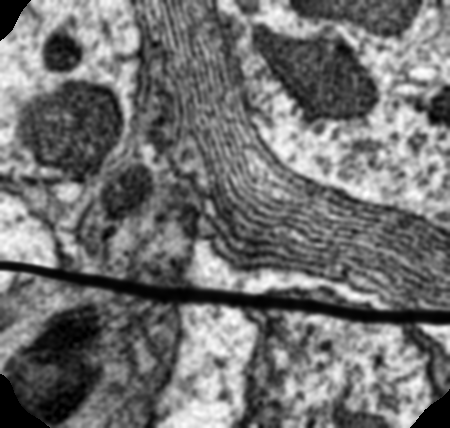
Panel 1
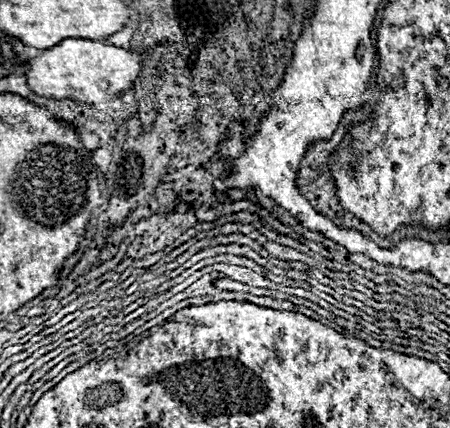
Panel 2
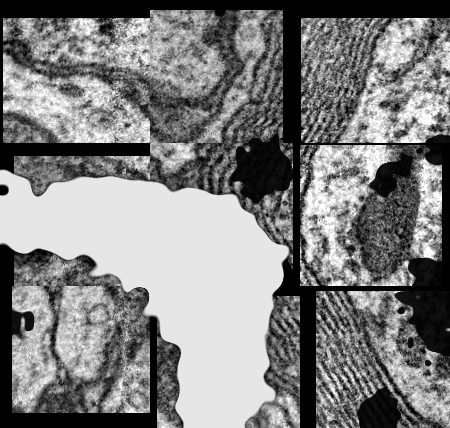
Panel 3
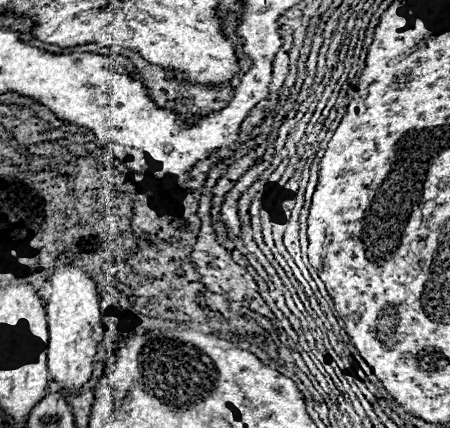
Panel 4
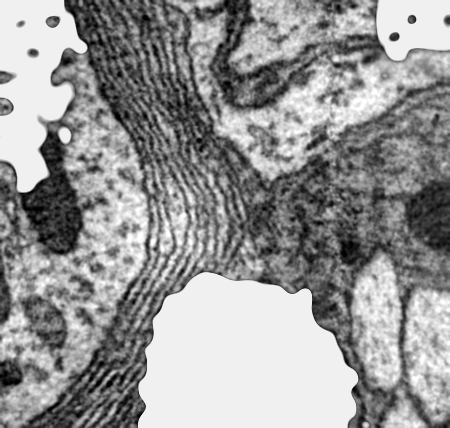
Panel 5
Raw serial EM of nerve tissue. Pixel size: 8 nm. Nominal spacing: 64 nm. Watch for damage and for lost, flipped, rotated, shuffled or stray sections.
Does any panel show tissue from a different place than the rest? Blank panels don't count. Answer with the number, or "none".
none

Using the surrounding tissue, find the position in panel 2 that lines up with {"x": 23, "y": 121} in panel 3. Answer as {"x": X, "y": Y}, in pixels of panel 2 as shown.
{"x": 323, "y": 5}

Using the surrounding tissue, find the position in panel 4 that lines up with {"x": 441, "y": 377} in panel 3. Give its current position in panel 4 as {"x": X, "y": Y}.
{"x": 421, "y": 371}

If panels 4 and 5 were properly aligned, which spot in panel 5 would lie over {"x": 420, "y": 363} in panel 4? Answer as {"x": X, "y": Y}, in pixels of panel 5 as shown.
{"x": 17, "y": 376}

